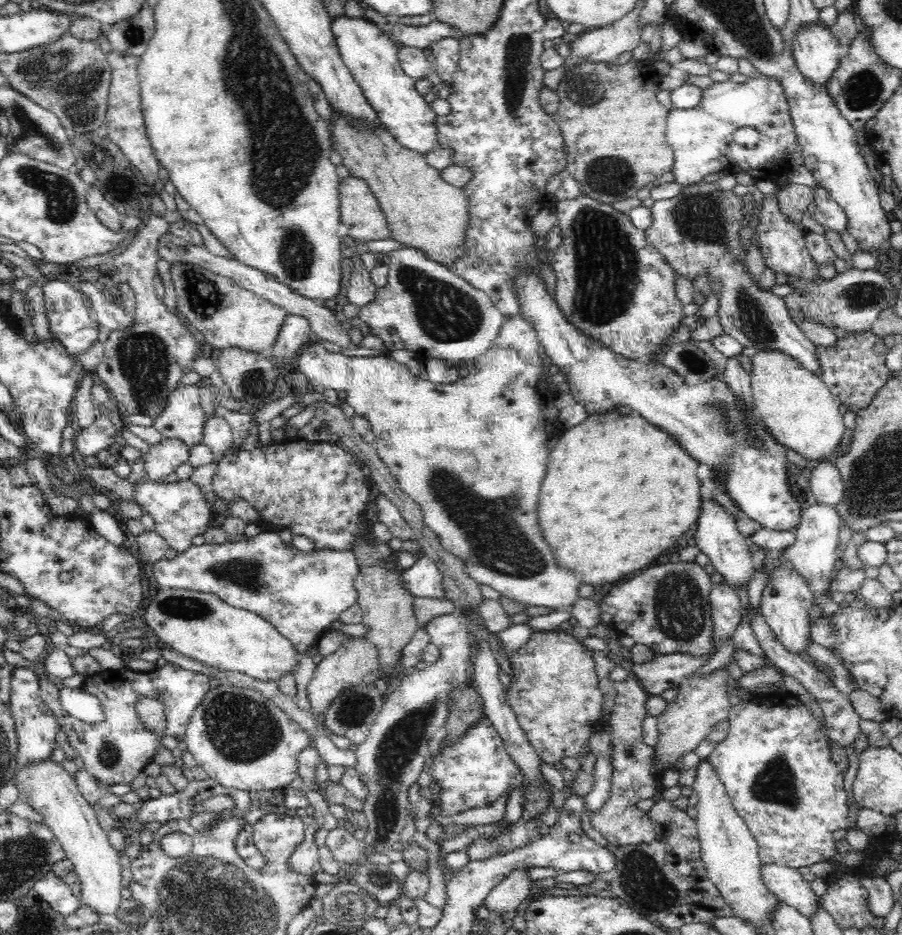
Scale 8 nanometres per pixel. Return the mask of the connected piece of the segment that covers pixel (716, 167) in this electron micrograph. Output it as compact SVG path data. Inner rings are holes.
M762 76L759 78L748 77L748 80L742 84L736 84L729 80L714 82L710 88L703 90L702 100L694 108L670 110L667 116L666 143L674 152L674 166L671 171L674 173L675 181L682 187L696 184L707 174L714 172L731 173L732 175L744 172L751 176L754 182L764 178L773 181L782 174L790 172L794 166L804 164L803 151L799 147L798 135L795 133L782 82ZM744 126L751 126L760 134L754 148L740 146L732 137L738 128L744 128Z

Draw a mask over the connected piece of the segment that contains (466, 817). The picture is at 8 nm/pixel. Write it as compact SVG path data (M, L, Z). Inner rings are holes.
M506 790L506 794L502 794L496 802L492 802L490 806L482 806L482 808L473 808L460 812L460 814L452 815L434 815L433 809L429 812L430 819L434 819L442 825L455 824L490 824L490 822L498 822L504 816L506 800L512 790Z

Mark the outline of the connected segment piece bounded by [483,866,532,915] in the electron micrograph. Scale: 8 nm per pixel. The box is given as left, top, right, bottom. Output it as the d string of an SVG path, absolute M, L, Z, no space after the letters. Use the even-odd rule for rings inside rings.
M530 866L516 868L488 893L483 904L489 912L506 914L514 912L528 898L530 894L531 881L527 877Z

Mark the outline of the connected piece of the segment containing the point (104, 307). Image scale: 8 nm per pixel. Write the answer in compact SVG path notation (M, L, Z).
M88 281L76 283L90 301L92 312L96 314L98 326L112 331L124 330L133 325L133 315L128 314L122 307L108 302L101 292L100 285Z

